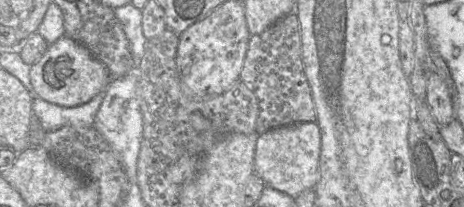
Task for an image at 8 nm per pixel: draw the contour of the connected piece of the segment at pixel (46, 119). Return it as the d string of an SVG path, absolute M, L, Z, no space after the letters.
M105 90L87 103L73 107L59 106L36 97L33 99L32 111L46 132L63 126L90 127L94 124L96 113L104 96Z

